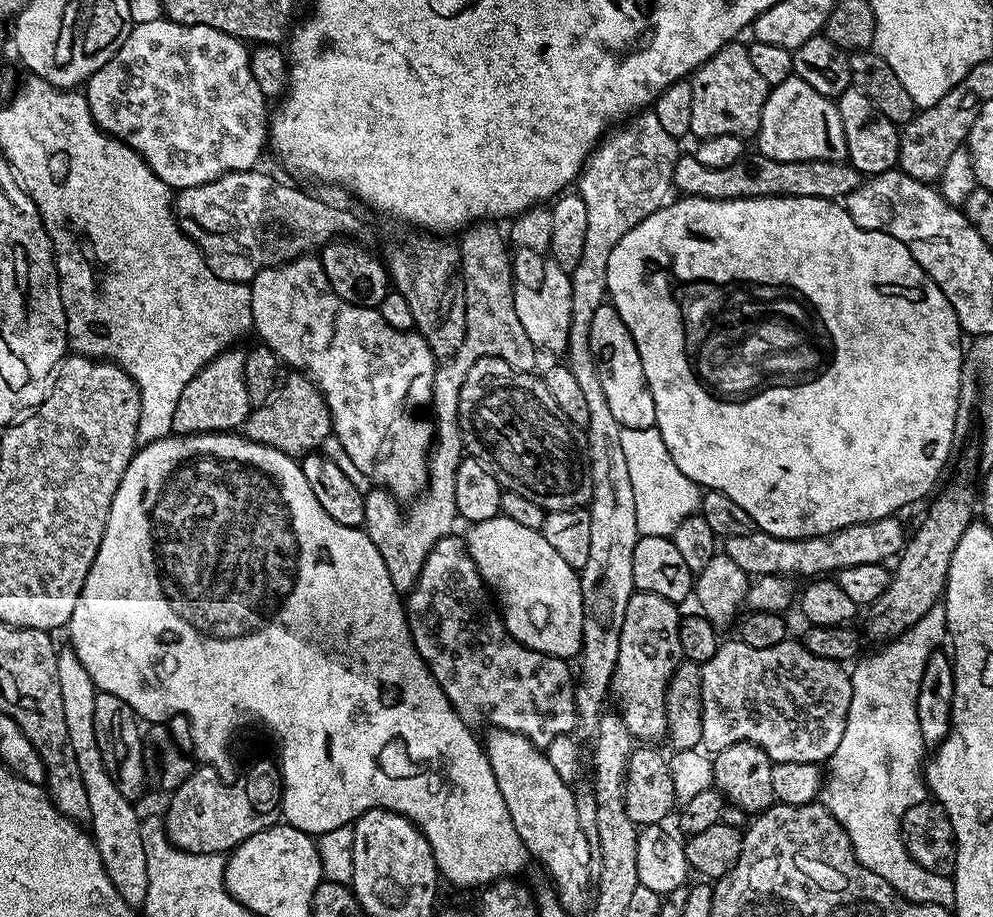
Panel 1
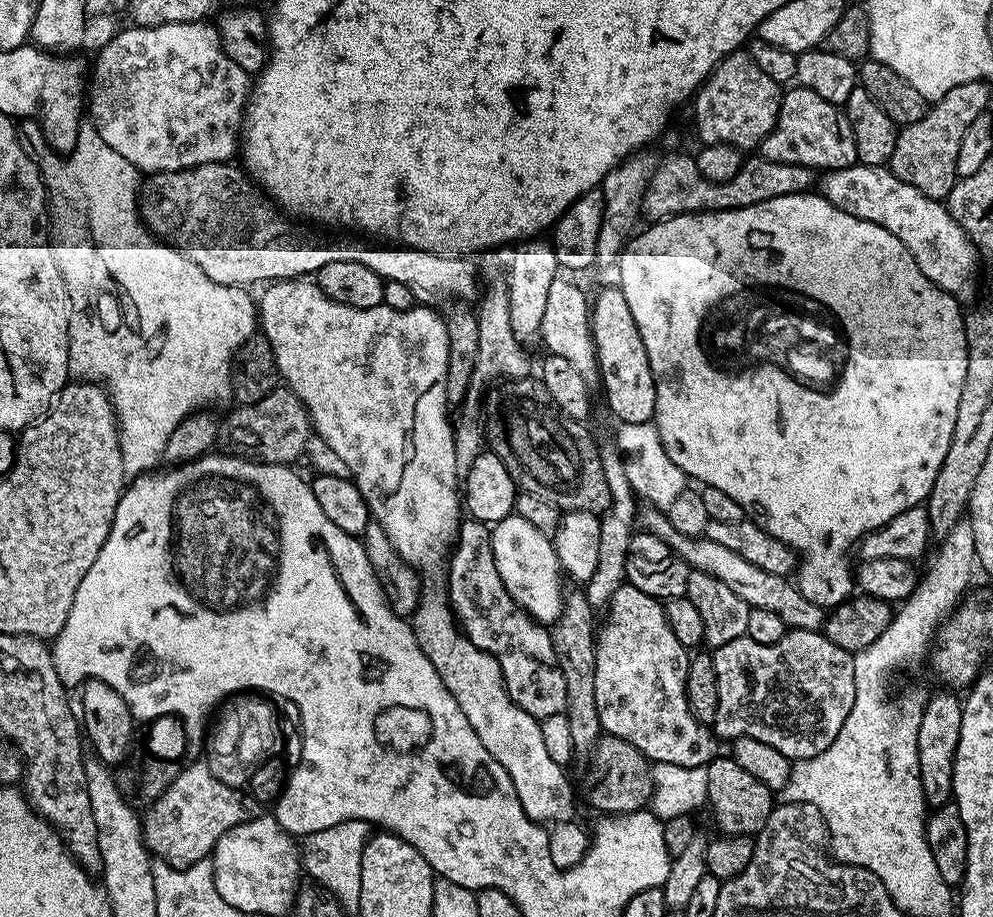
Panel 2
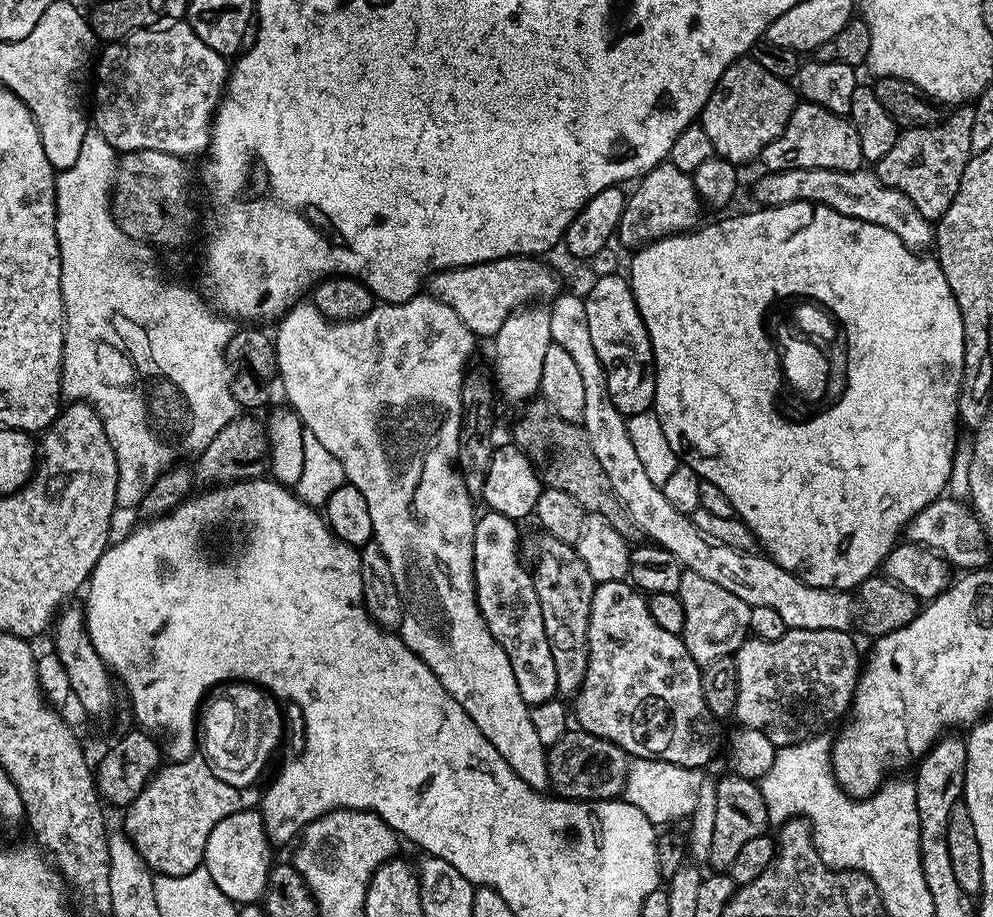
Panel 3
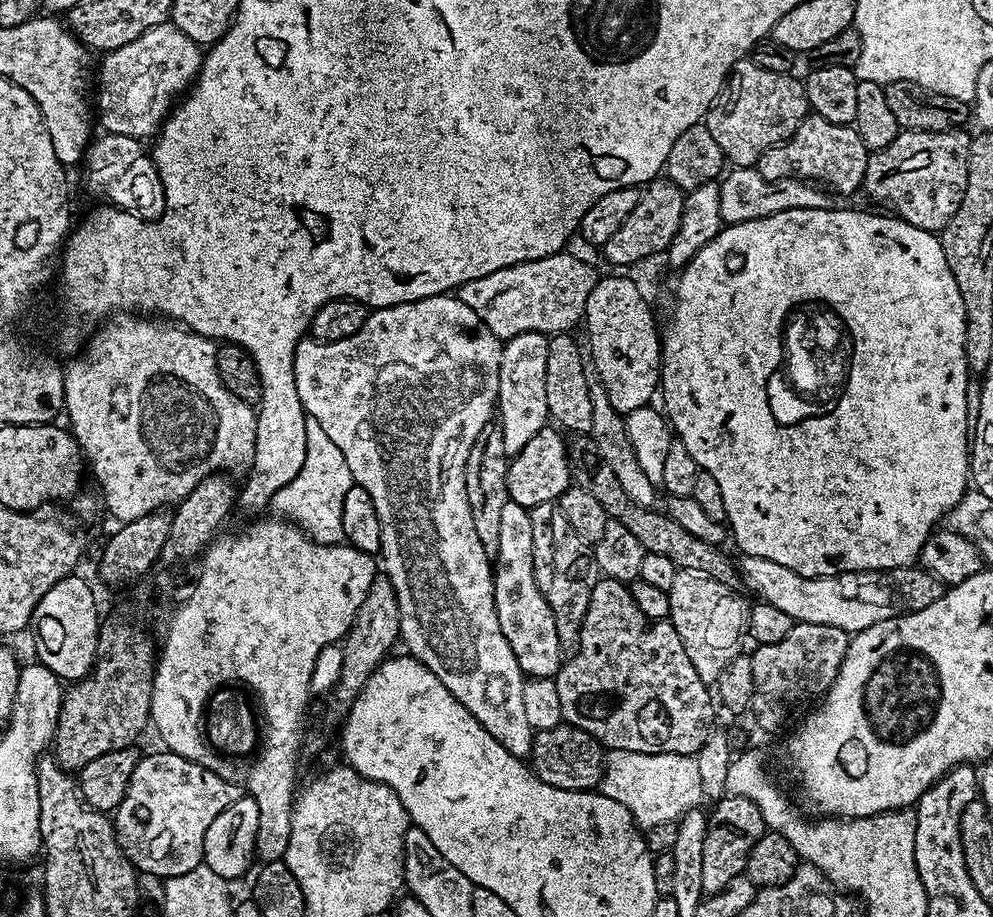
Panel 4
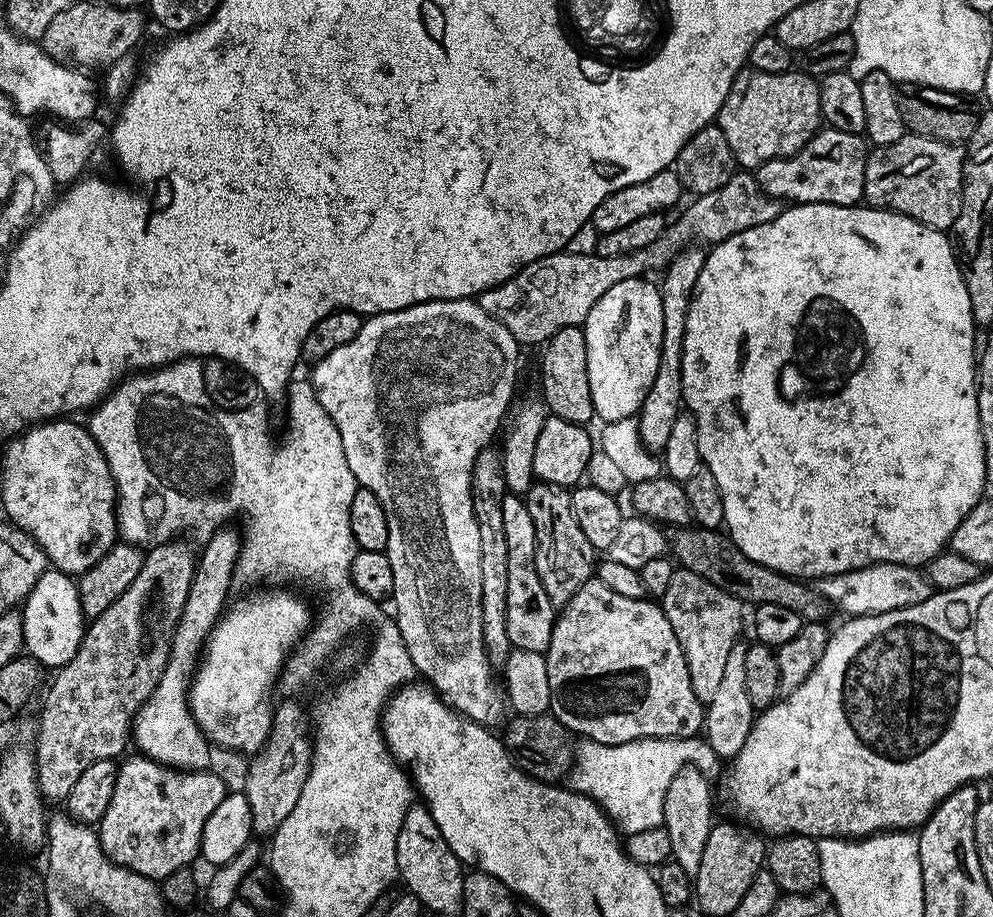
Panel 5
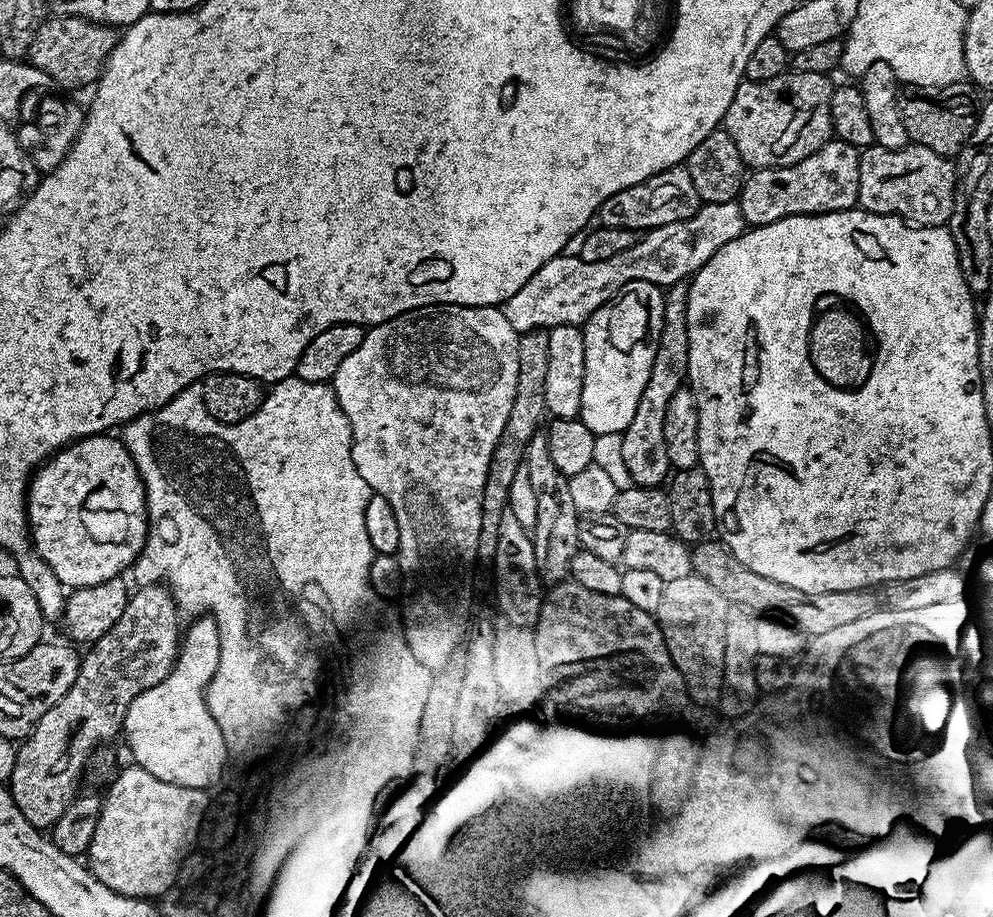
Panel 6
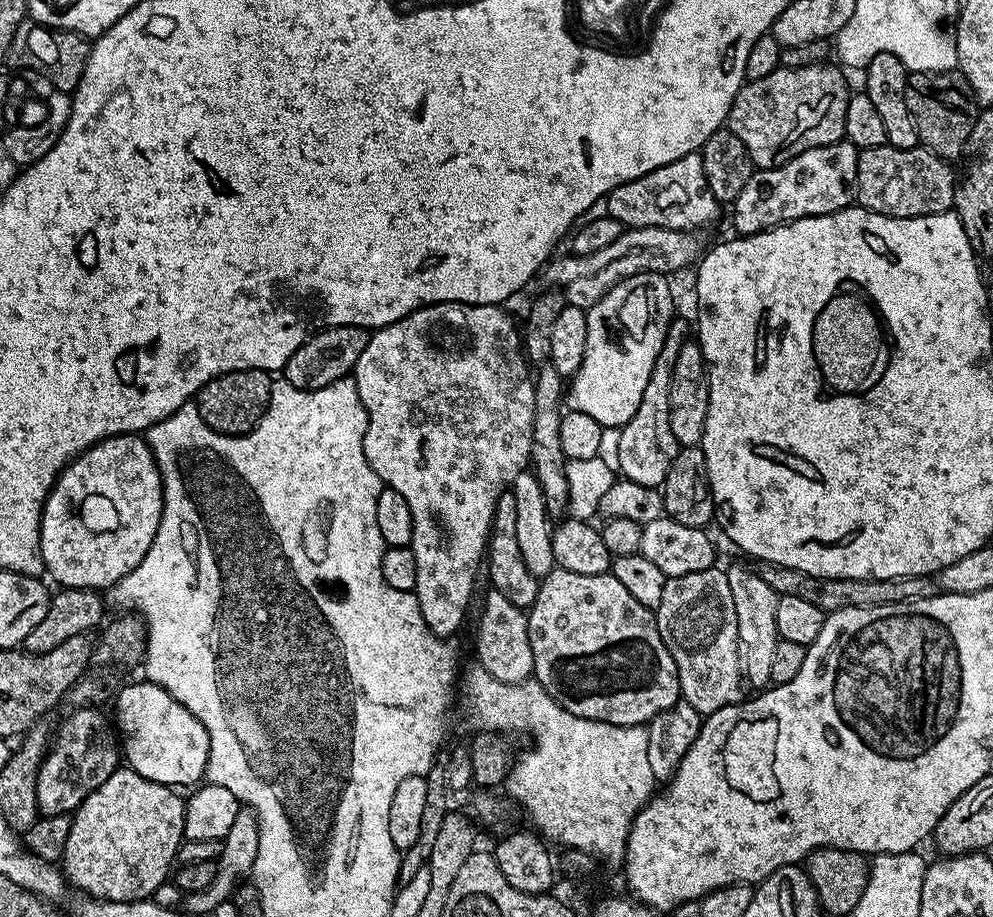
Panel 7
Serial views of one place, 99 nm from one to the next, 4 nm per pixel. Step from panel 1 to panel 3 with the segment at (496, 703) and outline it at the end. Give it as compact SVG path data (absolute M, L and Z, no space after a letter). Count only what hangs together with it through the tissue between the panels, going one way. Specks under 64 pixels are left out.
M491 510L485 511L485 516L481 515L476 522L476 529L474 530L474 586L476 587L476 601L478 602L478 610L482 614L482 618L486 622L486 626L490 630L490 634L494 634L494 638L502 646L502 650L506 650L506 658L510 658L510 666L514 670L514 682L518 682L518 690L522 694L522 698L527 704L541 704L547 700L553 699L557 695L555 672L554 672L554 657L551 654L552 646L547 640L546 630L543 629L543 614L542 606L538 600L538 594L535 593L535 582L533 580L533 573L527 568L524 569L524 564L520 561L520 556L516 551L520 548L520 532L517 521L506 518L506 514L498 514Z

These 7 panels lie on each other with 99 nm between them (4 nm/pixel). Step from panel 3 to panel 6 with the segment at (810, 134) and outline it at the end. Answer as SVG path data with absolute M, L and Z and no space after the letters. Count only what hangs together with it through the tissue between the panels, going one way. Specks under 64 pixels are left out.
M835 138L814 154L781 168L757 168L745 179L738 197L748 226L778 222L787 216L815 216L817 212L844 212L858 204L858 166L861 149Z

